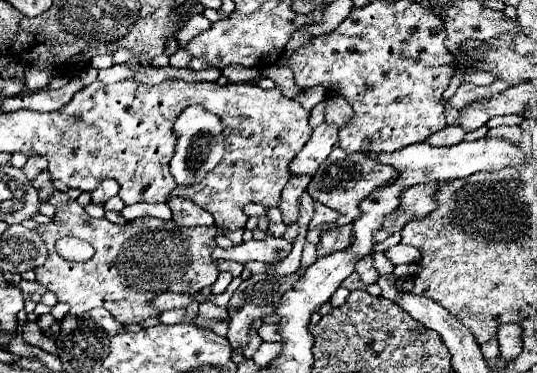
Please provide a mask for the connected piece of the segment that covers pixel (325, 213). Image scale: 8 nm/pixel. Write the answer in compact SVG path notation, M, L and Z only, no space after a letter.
M315 203L315 215L313 215L313 219L311 219L311 223L309 223L307 229L311 231L313 227L319 227L323 223L335 223L337 219L339 219L337 211L333 211L333 209L329 209L329 207L321 205L321 203Z

